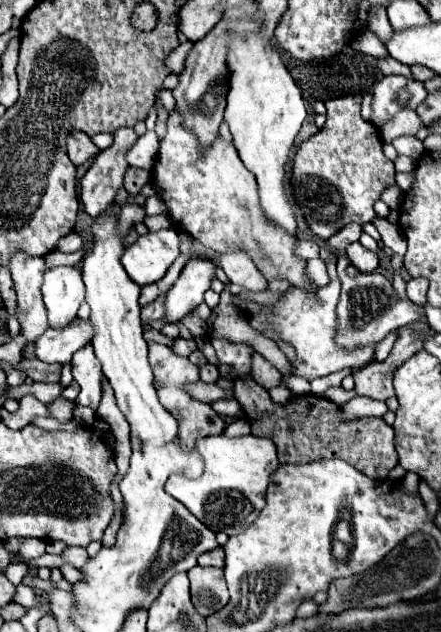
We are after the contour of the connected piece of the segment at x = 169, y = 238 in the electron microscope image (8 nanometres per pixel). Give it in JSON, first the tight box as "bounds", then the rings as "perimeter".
{"bounds":[122,229,180,287],"perimeter":[[[176,229],[146,233],[126,249],[126,253],[122,255],[122,265],[136,285],[144,287],[156,283],[166,275],[168,267],[176,261],[180,253],[178,245],[180,239]]]}

